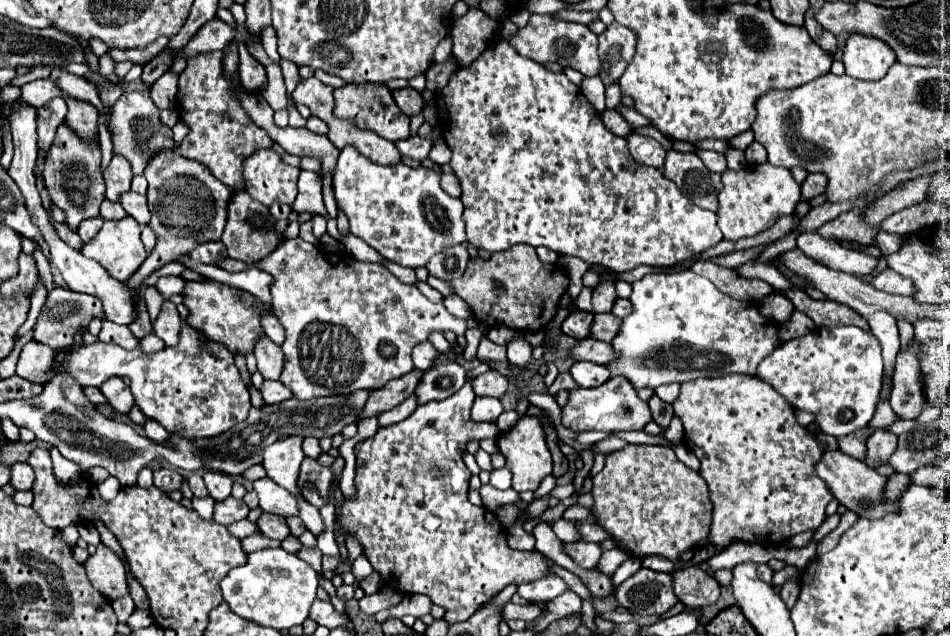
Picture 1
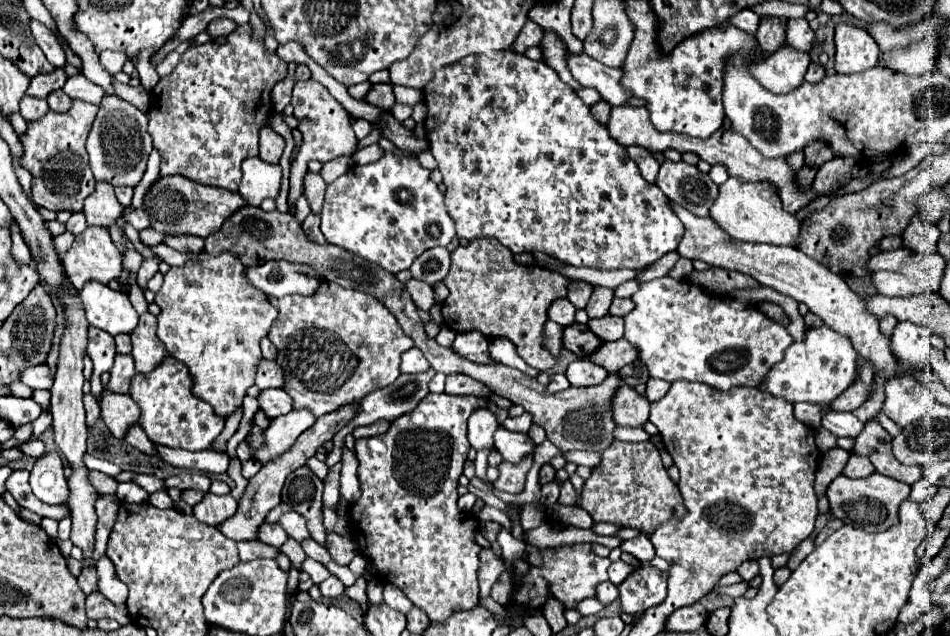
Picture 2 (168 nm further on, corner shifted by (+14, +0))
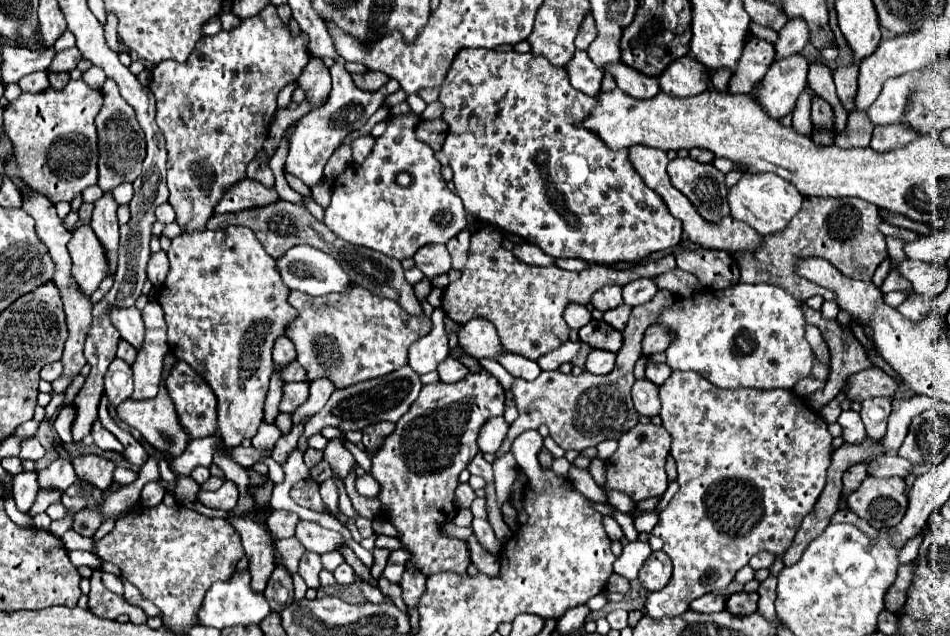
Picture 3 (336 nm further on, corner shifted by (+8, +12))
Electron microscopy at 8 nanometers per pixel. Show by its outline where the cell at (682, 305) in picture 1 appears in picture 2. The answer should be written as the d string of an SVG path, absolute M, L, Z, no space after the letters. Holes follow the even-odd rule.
M661 277L649 283L641 283L641 289L631 297L635 309L625 317L625 339L629 339L639 351L641 363L647 365L649 375L663 381L697 381L719 391L731 387L759 387L765 381L769 369L783 359L785 349L793 343L789 331L769 319L759 307L745 305L731 297L713 297L701 291L687 279Z

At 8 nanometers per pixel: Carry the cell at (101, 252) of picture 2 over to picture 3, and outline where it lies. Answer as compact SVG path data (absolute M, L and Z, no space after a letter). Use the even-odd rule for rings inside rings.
M81 225L73 231L67 249L73 259L73 279L77 279L79 287L83 287L87 295L91 295L109 275L109 263L103 243L97 239L95 231L89 225Z

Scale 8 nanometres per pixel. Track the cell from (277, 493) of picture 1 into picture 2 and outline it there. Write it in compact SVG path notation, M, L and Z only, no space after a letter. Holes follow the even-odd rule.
M289 511L285 513L281 519L279 519L281 527L297 541L297 543L303 543L305 539L309 539L309 531L307 531L307 525L305 525L305 517L303 515L297 515L295 511Z

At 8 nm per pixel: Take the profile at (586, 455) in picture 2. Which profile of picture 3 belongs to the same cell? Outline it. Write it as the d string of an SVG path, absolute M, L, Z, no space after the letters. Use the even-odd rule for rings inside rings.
M601 441L597 445L597 457L605 461L605 459L609 459L613 455L615 449L617 449L617 441Z

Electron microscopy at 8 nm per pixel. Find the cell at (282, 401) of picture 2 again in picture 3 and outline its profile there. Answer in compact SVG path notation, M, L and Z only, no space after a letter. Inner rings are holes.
M283 383L283 397L279 403L279 411L291 413L295 407L299 407L309 395L309 383Z

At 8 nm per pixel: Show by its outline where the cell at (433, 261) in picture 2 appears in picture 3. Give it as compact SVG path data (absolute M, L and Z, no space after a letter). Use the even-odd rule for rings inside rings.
M427 245L423 251L417 251L413 259L427 279L433 279L451 269L451 255L445 245Z

